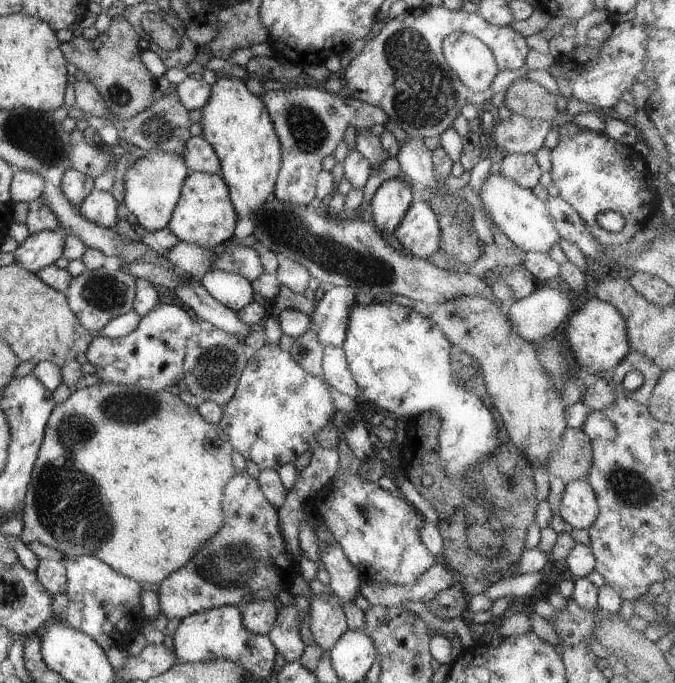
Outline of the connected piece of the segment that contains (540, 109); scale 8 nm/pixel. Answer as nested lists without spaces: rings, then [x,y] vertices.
[[[516,79],[504,93],[502,104],[514,114],[550,122],[559,114],[556,96],[532,80]]]

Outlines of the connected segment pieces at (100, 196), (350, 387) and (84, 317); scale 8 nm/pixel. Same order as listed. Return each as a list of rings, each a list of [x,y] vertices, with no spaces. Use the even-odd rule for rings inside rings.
[[[94,190],[88,194],[80,205],[78,212],[88,222],[102,226],[102,228],[115,229],[118,224],[119,204],[109,192]]]
[[[324,346],[322,356],[322,378],[329,387],[355,399],[357,384],[348,368],[344,350],[341,347]]]
[[[98,268],[98,270],[86,270],[80,276],[74,277],[63,294],[81,326],[88,331],[100,331],[114,318],[133,310],[135,291],[134,278],[122,269]]]

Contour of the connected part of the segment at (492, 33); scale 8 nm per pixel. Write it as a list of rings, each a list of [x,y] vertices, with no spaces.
[[[424,6],[412,8],[402,12],[396,18],[384,21],[384,26],[378,36],[366,41],[366,46],[356,58],[350,62],[348,68],[342,70],[343,81],[348,84],[351,96],[358,101],[384,110],[392,122],[396,122],[406,134],[423,140],[442,135],[453,127],[454,120],[461,114],[464,102],[455,96],[456,90],[452,82],[444,54],[443,41],[448,34],[461,31],[471,36],[481,38],[493,47],[495,59],[499,62],[500,70],[516,70],[524,66],[529,54],[526,37],[512,30],[508,26],[489,24],[477,13],[465,10],[448,10],[442,6]]]

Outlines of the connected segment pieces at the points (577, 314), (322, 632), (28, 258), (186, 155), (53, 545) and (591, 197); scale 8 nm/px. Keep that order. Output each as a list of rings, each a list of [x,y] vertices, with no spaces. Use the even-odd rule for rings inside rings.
[[[598,298],[588,300],[582,308],[574,311],[563,325],[563,336],[566,336],[569,350],[574,351],[577,365],[590,367],[595,374],[604,374],[611,368],[616,368],[631,352],[622,314],[609,304]]]
[[[312,596],[310,602],[310,631],[314,642],[327,652],[332,650],[349,628],[339,599]]]
[[[60,229],[44,230],[28,236],[14,252],[15,263],[37,274],[46,266],[55,265],[63,257],[64,236]]]
[[[200,135],[192,136],[186,142],[182,154],[186,167],[190,172],[221,175],[221,165],[218,156],[214,153],[212,146]]]
[[[108,382],[78,388],[62,404],[57,404],[48,418],[38,460],[32,470],[32,482],[28,486],[24,500],[24,510],[21,512],[24,530],[19,538],[26,545],[38,541],[50,547],[52,551],[60,551],[64,558],[73,555],[89,555],[98,558],[114,571],[143,586],[160,585],[170,574],[183,568],[198,552],[198,548],[222,528],[222,522],[224,522],[222,490],[238,472],[232,463],[233,451],[234,448],[219,425],[208,424],[198,413],[197,408],[188,406],[179,396],[172,395],[168,390],[156,393],[138,386],[122,386]]]
[[[580,130],[574,136],[560,136],[558,146],[551,150],[552,179],[558,188],[559,198],[570,204],[597,242],[606,248],[618,248],[628,244],[639,230],[646,229],[649,218],[659,211],[654,186],[655,173],[647,167],[645,158],[634,147],[616,142],[605,132]],[[614,210],[626,224],[620,232],[604,230],[596,216]]]

